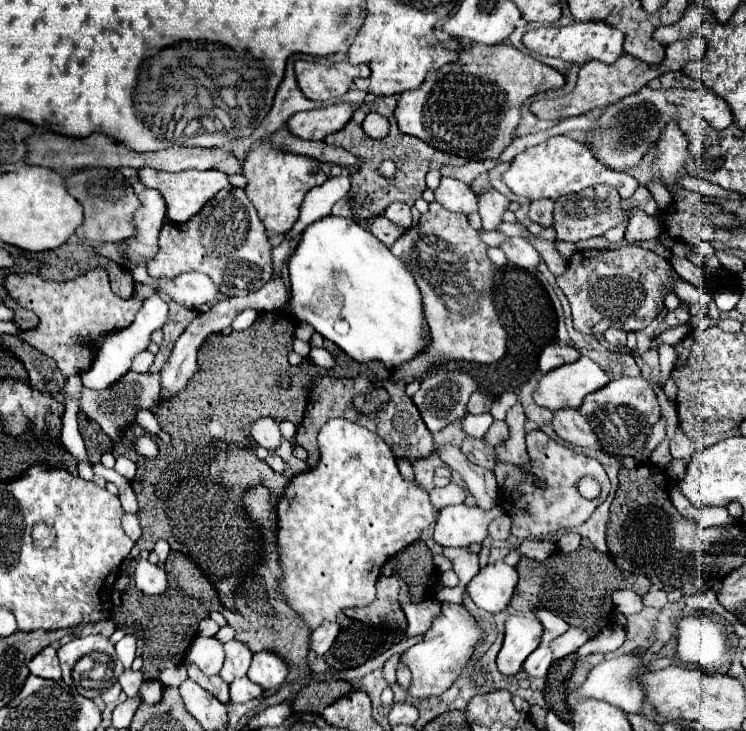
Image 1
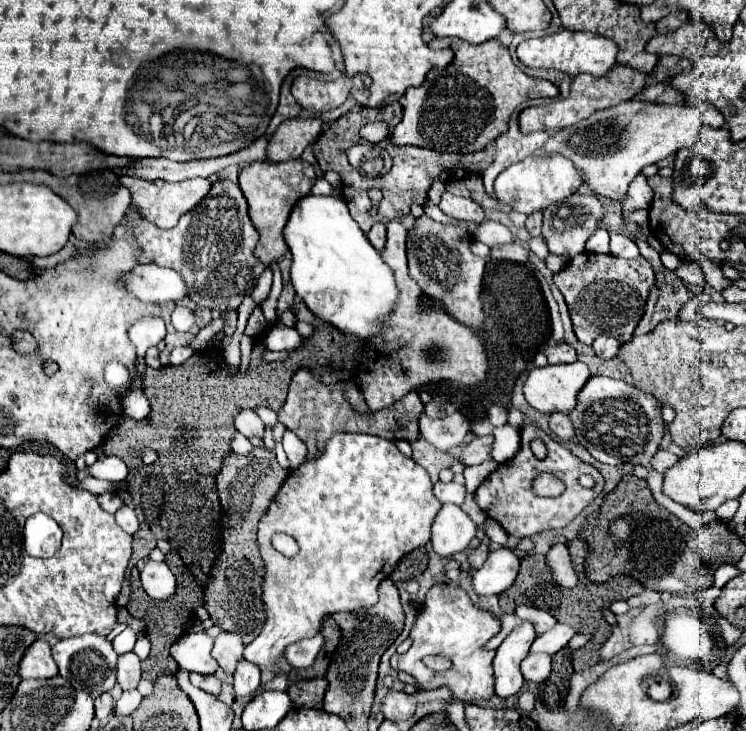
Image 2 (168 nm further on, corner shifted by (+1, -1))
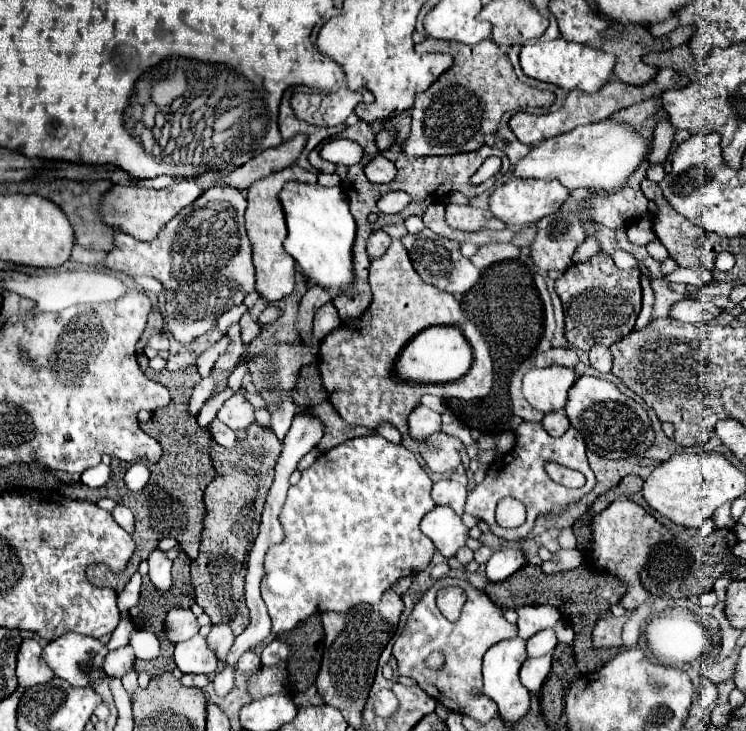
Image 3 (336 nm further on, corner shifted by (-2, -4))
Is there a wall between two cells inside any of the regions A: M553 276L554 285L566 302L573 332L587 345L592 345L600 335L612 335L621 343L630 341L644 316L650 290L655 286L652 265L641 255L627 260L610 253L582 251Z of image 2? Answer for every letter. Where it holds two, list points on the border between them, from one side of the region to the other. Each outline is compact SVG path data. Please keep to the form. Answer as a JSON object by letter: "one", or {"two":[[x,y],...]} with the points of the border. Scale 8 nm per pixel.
{"A":"one"}

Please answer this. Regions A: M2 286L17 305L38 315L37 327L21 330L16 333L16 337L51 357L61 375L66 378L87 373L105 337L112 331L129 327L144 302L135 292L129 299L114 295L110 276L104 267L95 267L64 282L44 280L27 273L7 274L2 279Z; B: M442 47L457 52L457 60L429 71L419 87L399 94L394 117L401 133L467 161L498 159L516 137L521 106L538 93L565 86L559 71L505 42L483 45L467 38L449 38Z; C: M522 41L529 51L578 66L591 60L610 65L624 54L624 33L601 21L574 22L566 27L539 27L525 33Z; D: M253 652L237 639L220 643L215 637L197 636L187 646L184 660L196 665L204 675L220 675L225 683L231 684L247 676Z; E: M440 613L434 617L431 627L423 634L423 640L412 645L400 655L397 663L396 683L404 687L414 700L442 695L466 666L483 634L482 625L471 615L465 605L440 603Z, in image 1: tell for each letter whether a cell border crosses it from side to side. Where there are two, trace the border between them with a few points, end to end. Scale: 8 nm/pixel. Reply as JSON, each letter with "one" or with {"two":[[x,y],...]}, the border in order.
{"A":"one","B":"one","C":"one","D":{"two":[[224,645],[224,659],[219,671],[220,674]]},"E":{"two":[[400,661],[407,667],[411,675],[411,680],[406,690]]}}

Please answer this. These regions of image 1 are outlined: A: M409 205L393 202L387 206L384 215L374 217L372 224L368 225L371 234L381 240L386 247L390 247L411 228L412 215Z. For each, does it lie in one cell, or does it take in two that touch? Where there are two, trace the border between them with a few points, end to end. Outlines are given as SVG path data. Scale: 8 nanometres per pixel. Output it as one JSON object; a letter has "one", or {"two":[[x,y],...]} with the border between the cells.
{"A":{"two":[[383,216],[386,216],[405,232]]}}

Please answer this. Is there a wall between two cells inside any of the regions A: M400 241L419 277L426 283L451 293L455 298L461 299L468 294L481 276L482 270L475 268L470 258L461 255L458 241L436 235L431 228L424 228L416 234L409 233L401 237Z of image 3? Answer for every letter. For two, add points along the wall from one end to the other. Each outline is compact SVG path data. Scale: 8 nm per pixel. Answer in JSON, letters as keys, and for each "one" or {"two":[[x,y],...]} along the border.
{"A":"one"}

